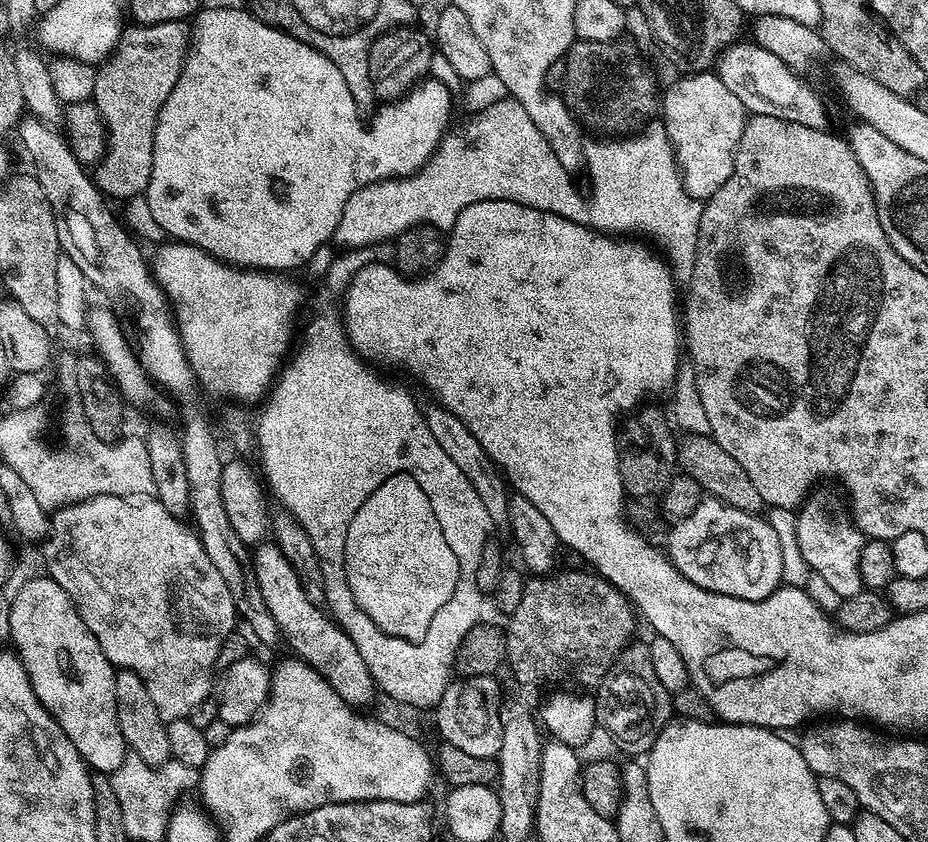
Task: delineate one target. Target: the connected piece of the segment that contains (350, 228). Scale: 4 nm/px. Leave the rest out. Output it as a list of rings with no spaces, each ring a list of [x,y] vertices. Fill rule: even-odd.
[[[503,102],[477,111],[472,121],[460,133],[449,131],[440,141],[432,157],[419,172],[369,182],[342,206],[342,218],[334,237],[341,249],[364,247],[391,241],[417,224],[450,230],[456,215],[474,202],[491,196],[512,196],[512,144],[520,140],[524,148],[532,148],[528,140],[536,140],[536,127],[522,105]]]

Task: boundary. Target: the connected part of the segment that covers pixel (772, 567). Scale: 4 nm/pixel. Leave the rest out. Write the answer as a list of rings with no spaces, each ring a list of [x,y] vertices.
[[[705,498],[698,506],[698,510],[694,510],[694,514],[690,514],[686,518],[675,521],[671,525],[672,533],[668,536],[668,557],[670,563],[677,568],[686,578],[690,578],[690,582],[694,582],[694,586],[702,586],[711,592],[718,594],[726,594],[734,598],[742,598],[743,600],[764,600],[770,593],[775,592],[777,588],[781,587],[783,572],[782,572],[782,546],[780,545],[779,534],[775,533],[763,515],[753,514],[750,512],[743,512],[729,504],[723,504],[721,500],[713,500]]]

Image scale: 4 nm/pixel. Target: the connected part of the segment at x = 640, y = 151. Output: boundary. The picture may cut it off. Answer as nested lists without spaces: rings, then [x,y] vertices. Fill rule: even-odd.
[[[653,123],[645,127],[641,134],[627,138],[600,138],[597,141],[597,144],[589,143],[586,148],[586,170],[592,178],[592,192],[587,197],[592,204],[592,208],[588,208],[588,227],[602,233],[623,234],[628,238],[635,237],[632,235],[637,232],[638,235],[645,236],[640,237],[645,241],[653,240],[664,251],[663,259],[670,269],[672,280],[687,282],[694,270],[698,226],[704,206],[701,201],[686,194],[680,168],[676,164],[676,155],[663,123]]]

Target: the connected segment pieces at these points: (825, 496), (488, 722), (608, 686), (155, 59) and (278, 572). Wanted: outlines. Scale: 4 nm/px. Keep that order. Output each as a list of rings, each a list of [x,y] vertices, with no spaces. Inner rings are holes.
[[[826,492],[811,495],[799,509],[797,520],[797,538],[801,546],[801,552],[813,573],[816,572],[824,579],[824,584],[832,592],[837,592],[837,597],[853,596],[864,588],[862,574],[860,573],[859,559],[862,558],[862,546],[865,542],[864,533],[856,529],[852,523],[852,517],[847,511],[840,512],[840,504],[834,497]]]
[[[465,675],[462,680],[453,679],[447,690],[442,694],[440,703],[435,705],[436,728],[440,731],[439,739],[450,746],[458,746],[458,750],[466,750],[466,754],[475,754],[478,758],[499,757],[502,746],[502,718],[500,710],[500,684],[495,675],[469,676]]]
[[[629,643],[610,666],[598,685],[594,701],[599,723],[628,752],[647,754],[652,751],[656,736],[673,719],[673,693],[658,682],[654,662],[650,660],[648,644]],[[597,694],[597,695],[596,695]]]
[[[183,20],[161,24],[133,23],[125,27],[116,48],[96,68],[91,101],[100,107],[106,143],[104,157],[95,165],[96,187],[105,197],[128,200],[147,193],[154,162],[154,130],[174,82],[178,82],[190,43],[190,28]]]
[[[275,542],[255,545],[250,565],[262,592],[262,599],[266,602],[266,610],[270,610],[277,629],[283,635],[284,632],[288,635],[288,644],[296,651],[293,653],[323,674],[347,704],[364,706],[360,704],[370,701],[372,695],[377,695],[376,683],[372,681],[366,662],[362,662],[362,654],[358,654],[358,646],[354,646],[344,629],[323,607],[320,609],[308,597],[304,589],[307,588],[305,581],[301,580],[279,545]]]

